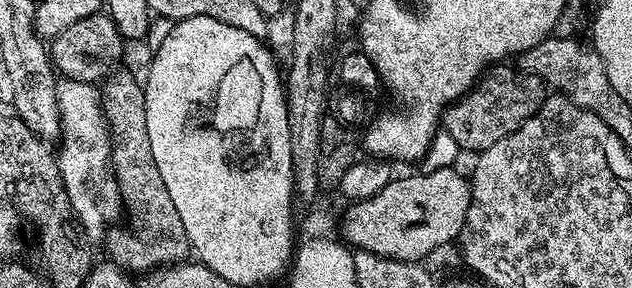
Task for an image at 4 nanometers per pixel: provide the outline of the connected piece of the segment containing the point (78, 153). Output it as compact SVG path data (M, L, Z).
M61 79L56 86L56 101L60 111L60 152L58 148L58 171L68 195L68 205L72 208L75 223L82 229L89 241L96 240L109 231L116 218L121 217L122 201L116 175L112 173L112 138L108 135L108 123L104 117L104 107L100 101L100 88L86 82Z

